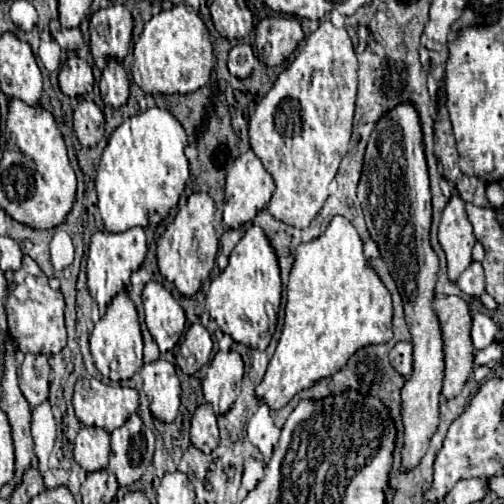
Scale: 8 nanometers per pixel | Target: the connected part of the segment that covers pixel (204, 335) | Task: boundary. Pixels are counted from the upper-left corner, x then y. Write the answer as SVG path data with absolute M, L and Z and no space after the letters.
M192 324L180 344L180 368L184 374L196 374L204 364L208 364L212 354L212 338L202 324Z

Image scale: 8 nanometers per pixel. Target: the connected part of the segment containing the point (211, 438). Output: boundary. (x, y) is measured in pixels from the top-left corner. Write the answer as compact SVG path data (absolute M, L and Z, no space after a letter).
M200 404L196 408L196 412L192 416L190 440L204 454L210 454L218 446L218 426L216 426L216 414L214 414L212 406Z

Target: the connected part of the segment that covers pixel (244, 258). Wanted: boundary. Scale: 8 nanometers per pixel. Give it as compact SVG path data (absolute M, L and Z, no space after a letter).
M250 224L242 240L230 254L228 266L212 280L206 294L206 306L210 316L222 328L224 334L230 334L236 342L242 342L250 348L266 350L276 332L276 320L280 310L282 278L276 258L276 250L258 224Z

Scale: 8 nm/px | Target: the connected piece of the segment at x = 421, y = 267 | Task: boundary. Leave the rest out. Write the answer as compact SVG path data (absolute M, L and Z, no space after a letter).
M400 104L388 112L374 128L366 156L362 178L358 184L358 200L364 210L366 226L372 240L378 244L382 260L386 262L404 302L406 324L414 344L414 372L402 388L402 426L404 446L400 452L400 472L418 466L426 454L432 434L438 428L438 398L444 378L444 350L438 320L432 312L434 284L438 274L438 258L430 248L430 186L428 168L422 150L422 132L418 114L412 104Z

